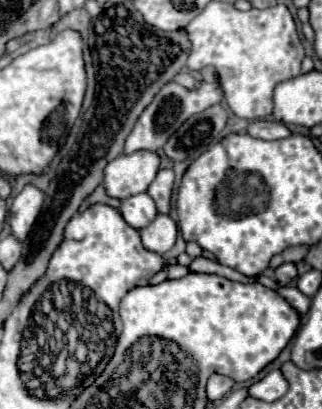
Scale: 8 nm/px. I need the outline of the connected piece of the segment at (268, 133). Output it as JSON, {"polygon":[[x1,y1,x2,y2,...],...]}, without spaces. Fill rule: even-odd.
{"polygon":[[253,121,247,129,249,135,253,137,259,137,259,139,267,139,267,141,273,141,273,139,287,139,291,137,293,133,279,121]]}

